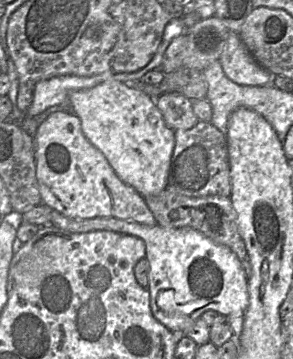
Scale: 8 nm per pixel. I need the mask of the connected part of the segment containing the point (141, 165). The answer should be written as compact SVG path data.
M108 81L72 92L68 108L79 117L83 134L103 153L121 181L143 197L158 195L167 188L175 131L165 124L156 99L124 82Z

